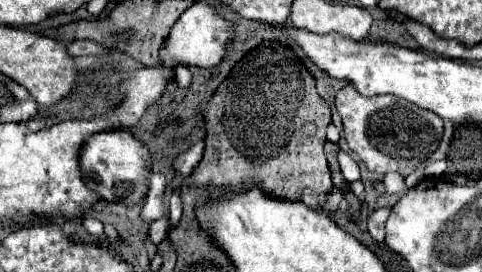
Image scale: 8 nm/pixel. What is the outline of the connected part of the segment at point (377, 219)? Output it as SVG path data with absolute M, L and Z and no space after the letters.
M383 207L383 209L377 209L371 213L369 217L369 235L375 239L375 241L383 241L385 239L385 221L389 217L389 207Z

